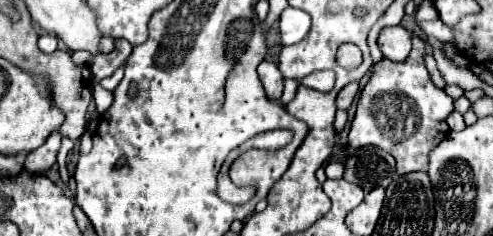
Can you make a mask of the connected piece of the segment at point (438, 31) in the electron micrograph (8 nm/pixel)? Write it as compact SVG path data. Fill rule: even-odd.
M440 19L424 21L419 23L419 26L427 35L433 35L440 41L451 43L455 50L460 53L460 50L454 43L452 28L444 24Z

